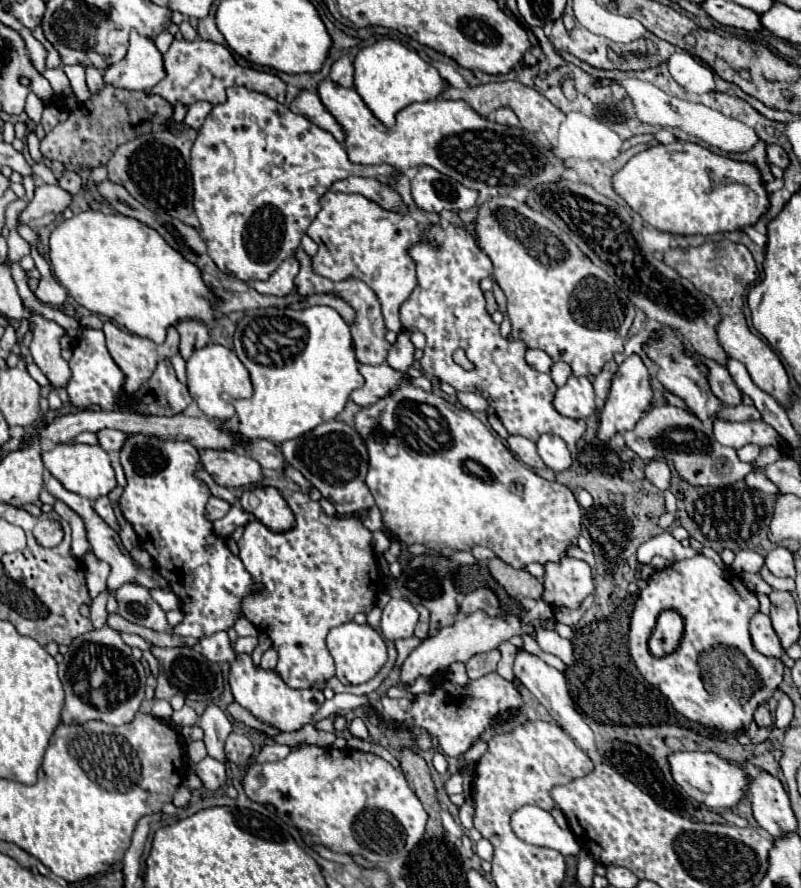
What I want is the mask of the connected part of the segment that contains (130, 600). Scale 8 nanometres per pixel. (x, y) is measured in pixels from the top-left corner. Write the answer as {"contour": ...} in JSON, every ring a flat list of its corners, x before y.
{"contour":[[125,584,119,590,115,590,115,600,119,604,119,614,129,622,135,622,139,626,145,626,157,632,165,632,169,628,165,612,151,598,149,590,137,584]]}

